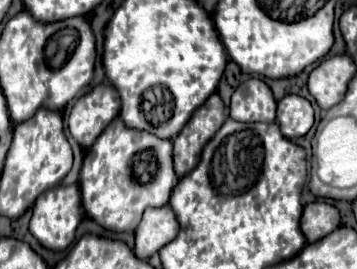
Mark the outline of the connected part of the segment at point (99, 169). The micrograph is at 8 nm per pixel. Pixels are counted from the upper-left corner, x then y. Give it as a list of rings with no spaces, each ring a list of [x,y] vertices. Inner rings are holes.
[[[114,118],[86,152],[78,180],[86,214],[100,226],[114,232],[134,232],[146,208],[164,206],[170,200],[176,182],[178,176],[172,168],[172,140],[160,140],[146,130],[128,128],[120,118]],[[148,148],[156,152],[158,172],[148,184],[138,184],[132,178],[132,158],[136,152],[144,152]]]

